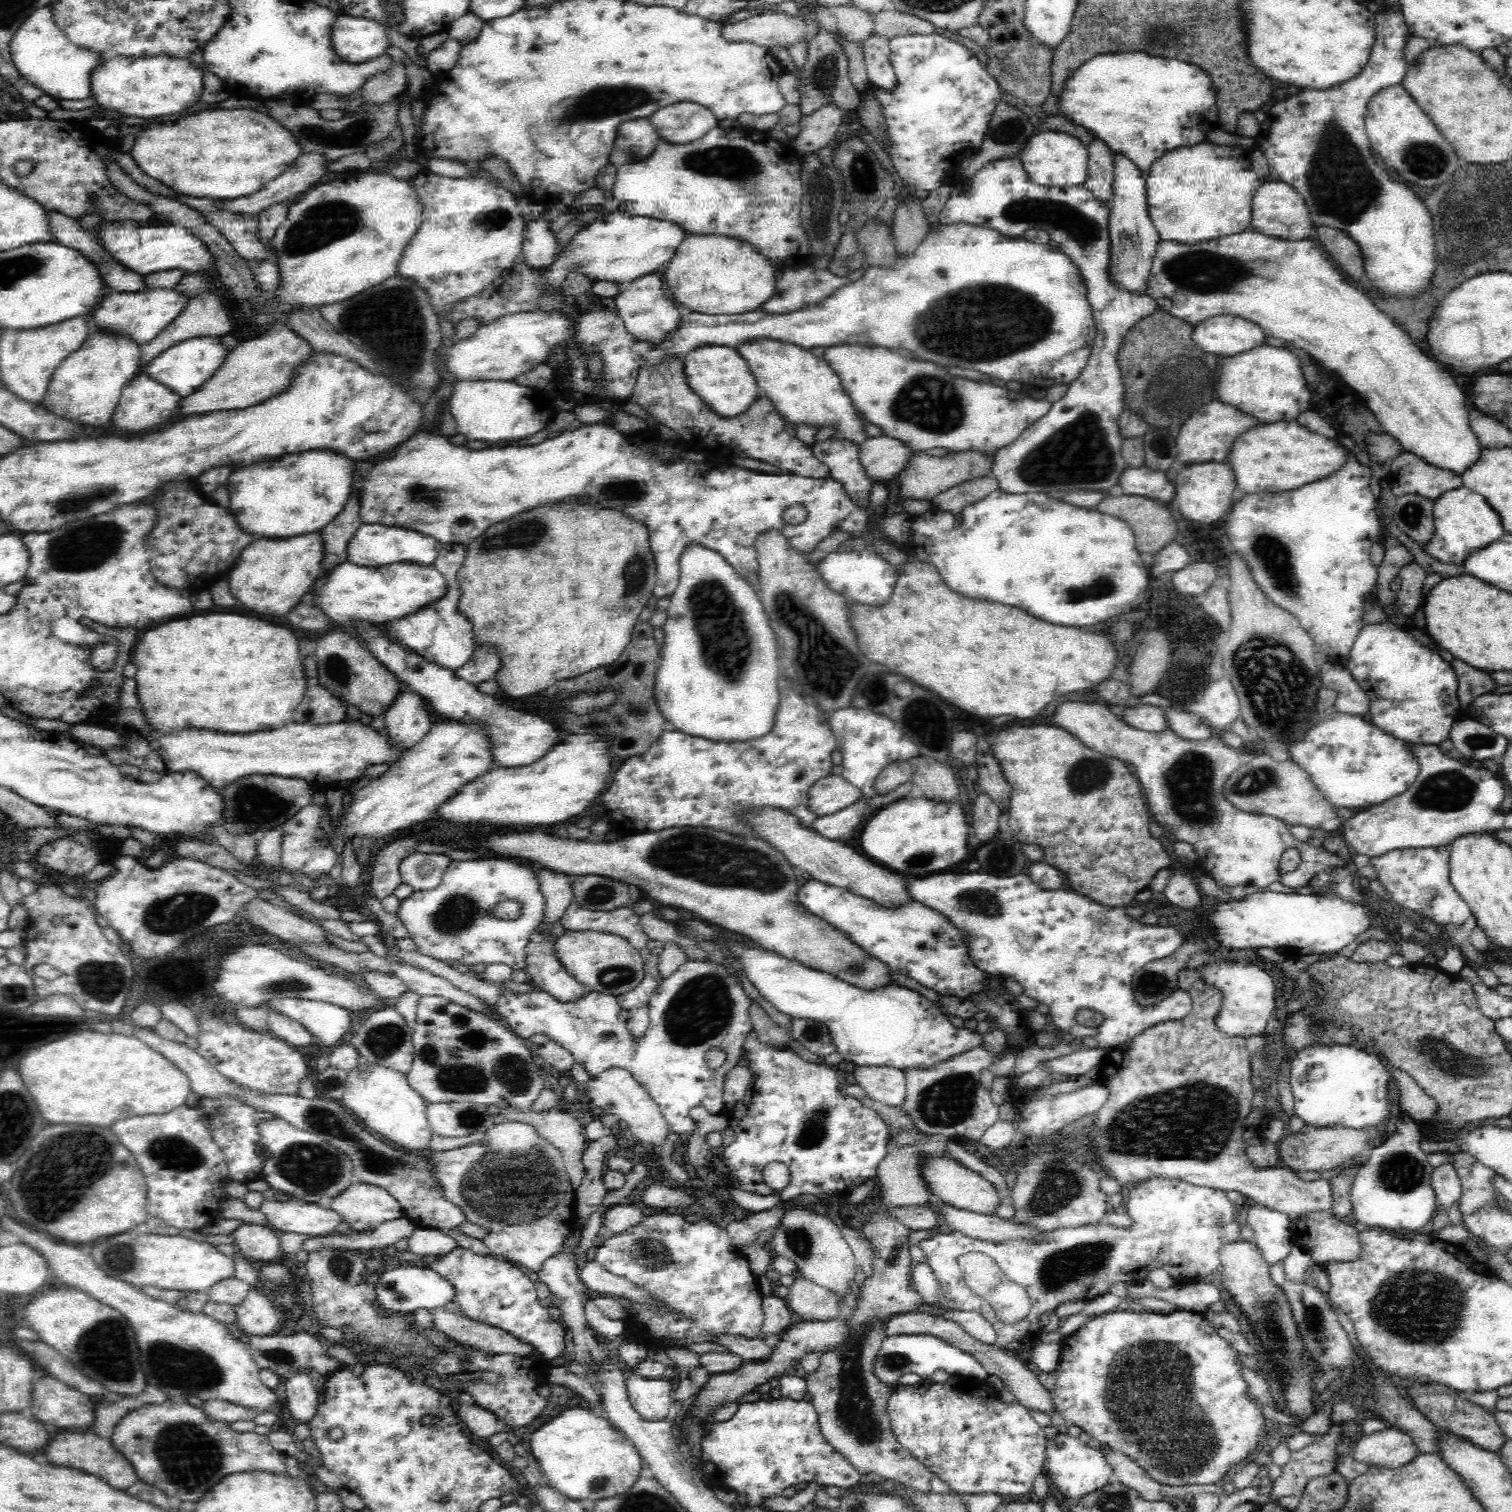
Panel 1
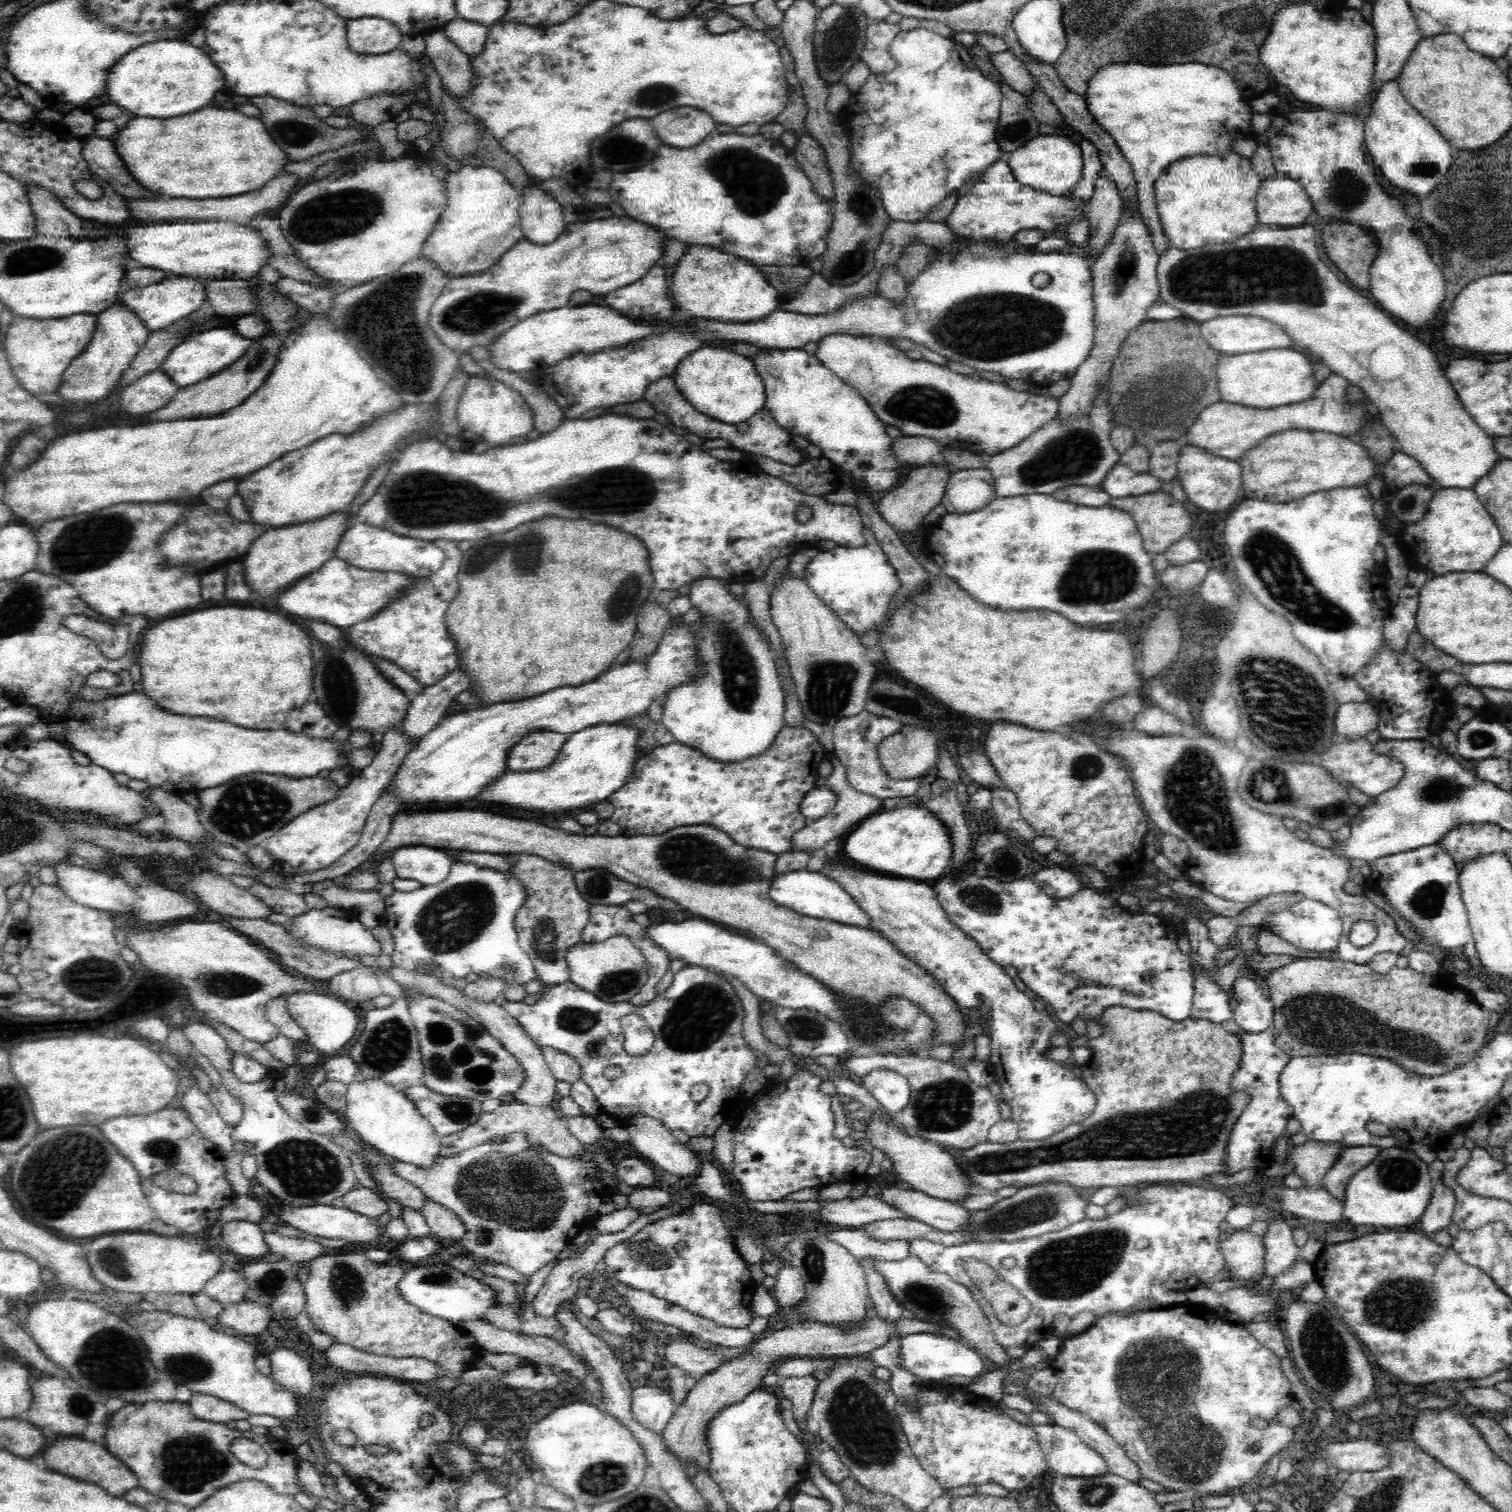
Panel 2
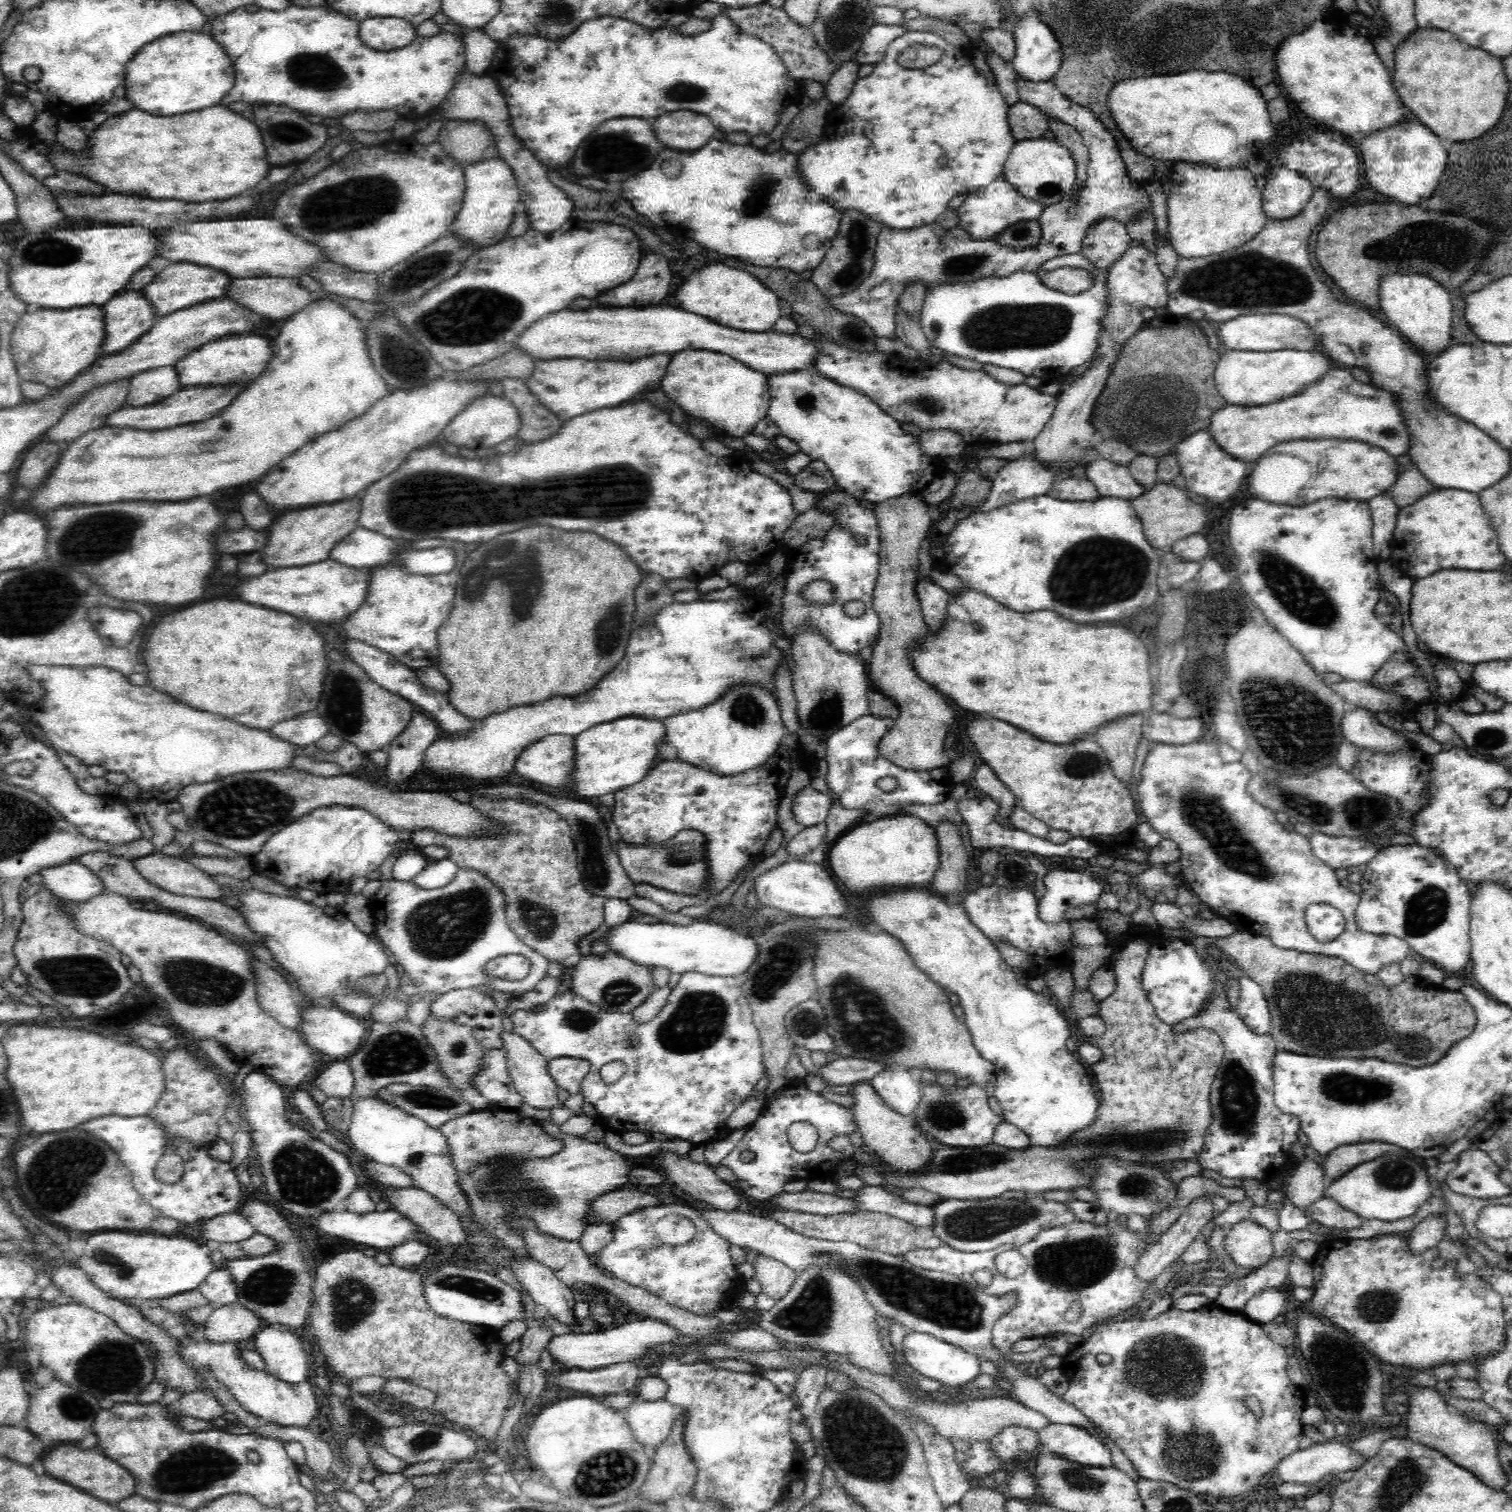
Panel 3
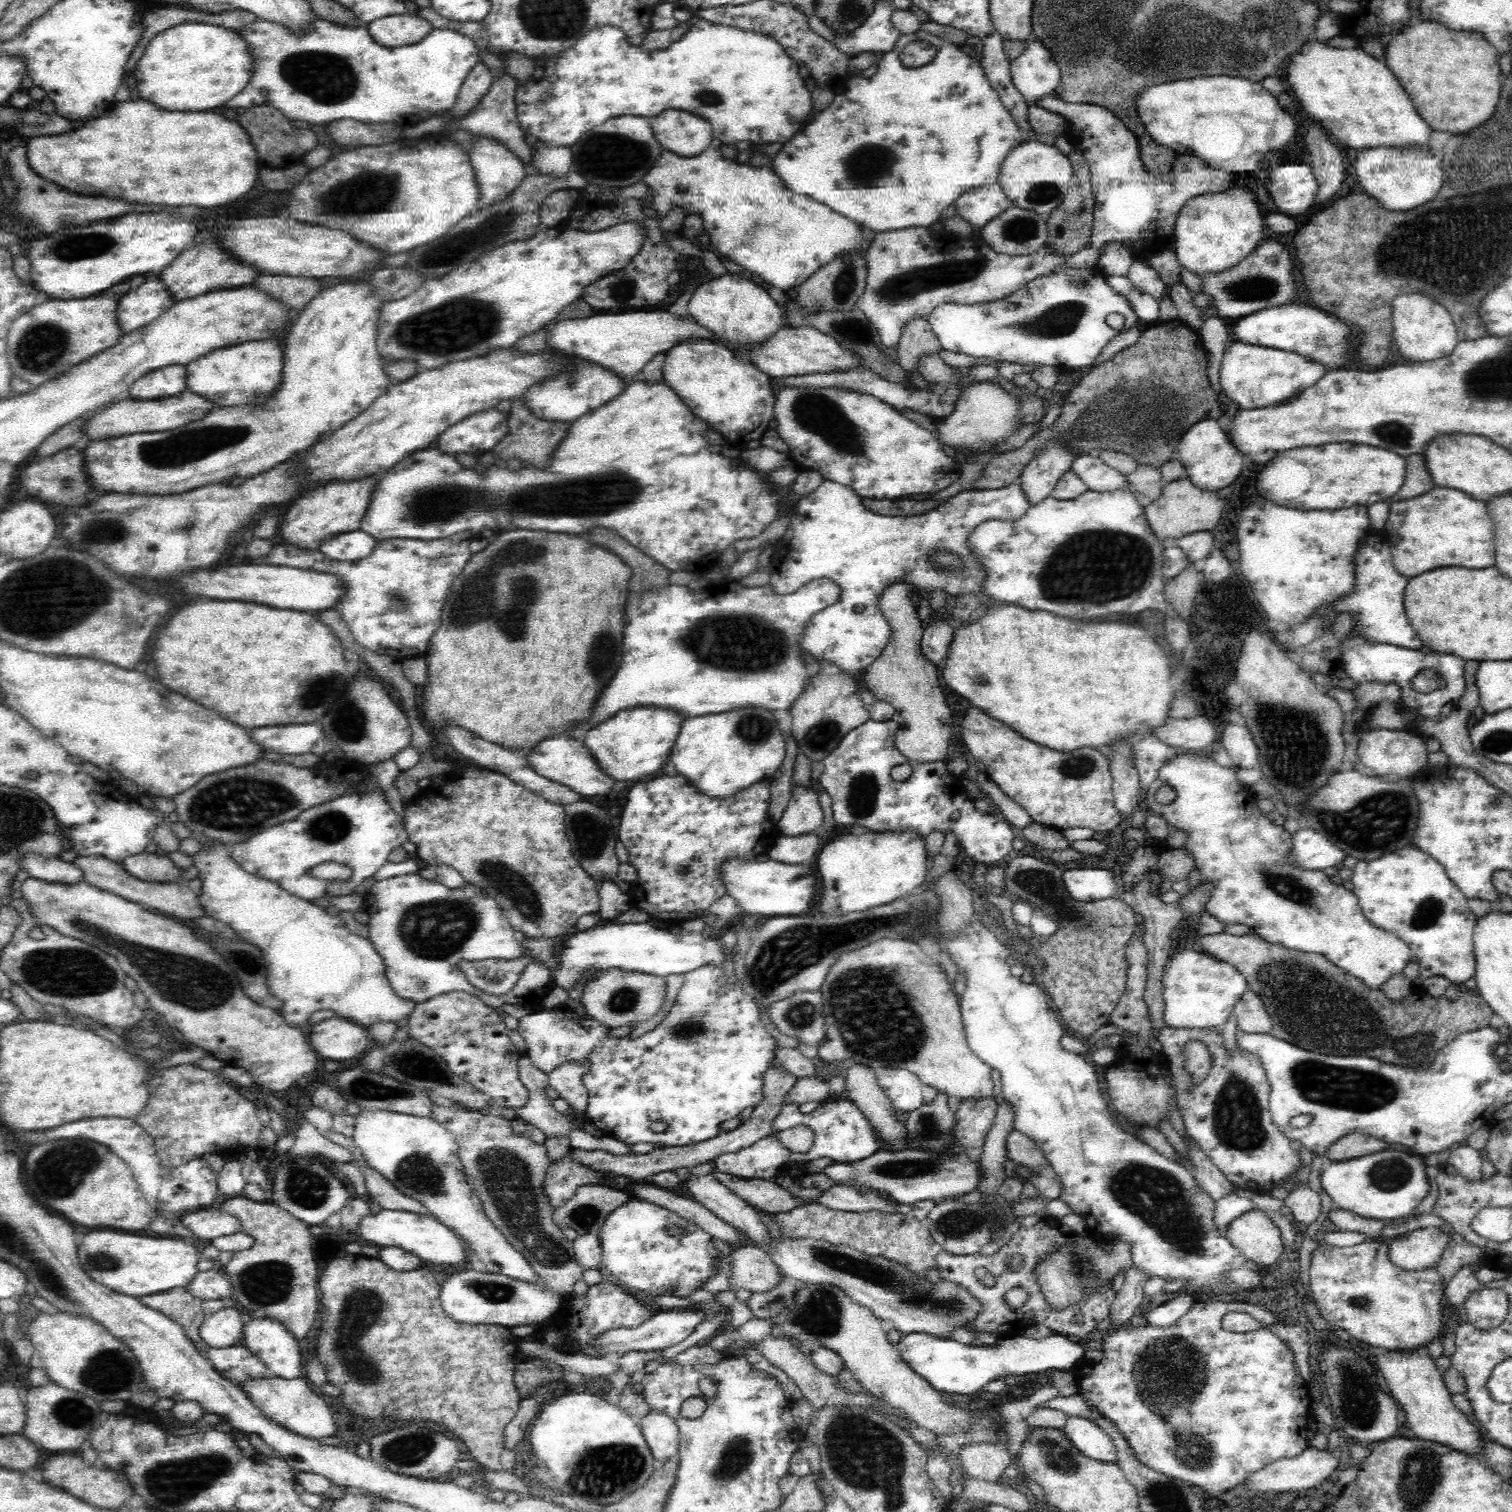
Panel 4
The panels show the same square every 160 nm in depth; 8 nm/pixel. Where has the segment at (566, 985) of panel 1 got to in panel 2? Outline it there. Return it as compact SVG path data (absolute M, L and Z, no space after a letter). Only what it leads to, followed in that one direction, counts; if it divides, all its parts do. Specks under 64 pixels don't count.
M504 853L510 861L508 873L512 873L524 887L524 903L515 914L515 931L519 946L528 954L536 968L537 979L546 985L569 982L568 950L581 943L584 927L589 921L589 908L575 881L575 871L546 861L545 858L526 853Z

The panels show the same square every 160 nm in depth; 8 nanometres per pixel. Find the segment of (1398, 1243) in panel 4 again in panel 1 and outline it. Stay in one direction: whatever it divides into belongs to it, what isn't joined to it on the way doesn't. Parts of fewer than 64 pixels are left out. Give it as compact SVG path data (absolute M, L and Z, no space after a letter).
M1443 1163L1431 1174L1431 1187L1436 1197L1435 1210L1448 1212L1461 1197L1461 1185L1452 1163Z

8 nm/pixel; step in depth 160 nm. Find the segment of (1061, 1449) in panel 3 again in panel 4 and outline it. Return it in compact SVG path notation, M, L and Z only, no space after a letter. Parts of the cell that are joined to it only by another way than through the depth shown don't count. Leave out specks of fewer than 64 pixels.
M1080 1416L1069 1417L1062 1433L1084 1457L1102 1463L1117 1460L1117 1451L1110 1436L1104 1433L1092 1419Z

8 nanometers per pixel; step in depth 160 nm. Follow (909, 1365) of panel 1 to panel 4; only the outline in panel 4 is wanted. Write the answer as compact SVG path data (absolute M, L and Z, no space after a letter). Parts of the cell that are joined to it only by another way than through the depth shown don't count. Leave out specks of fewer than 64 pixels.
M916 1332L903 1335L896 1348L914 1372L936 1390L948 1394L974 1394L990 1381L1003 1379L1007 1375L1024 1376L1052 1368L1072 1368L1085 1352L1082 1343L1070 1341L1063 1335L1036 1340L1020 1334L1012 1338L996 1338L994 1345L984 1346L974 1342L963 1344L954 1339Z

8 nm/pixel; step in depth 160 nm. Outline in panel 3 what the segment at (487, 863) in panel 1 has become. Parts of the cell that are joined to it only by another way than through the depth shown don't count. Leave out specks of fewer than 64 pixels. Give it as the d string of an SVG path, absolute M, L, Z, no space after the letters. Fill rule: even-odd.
M458 869L457 876L451 883L439 889L420 888L415 882L402 880L381 880L381 885L370 897L374 915L373 933L380 939L380 944L387 954L396 959L399 969L408 975L410 985L400 985L398 990L407 997L419 994L442 994L449 990L471 989L488 986L510 995L511 999L521 998L534 990L541 980L547 978L550 962L548 958L538 955L516 937L505 917L507 905L506 895L492 884L492 881L475 870ZM518 954L530 960L529 974L520 981L491 980L484 972L483 967L498 956Z

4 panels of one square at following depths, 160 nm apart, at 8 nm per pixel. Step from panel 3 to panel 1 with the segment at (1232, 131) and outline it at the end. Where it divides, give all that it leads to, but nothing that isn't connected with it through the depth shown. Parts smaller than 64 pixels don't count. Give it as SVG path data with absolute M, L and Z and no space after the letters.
M1142 52L1100 54L1079 67L1066 82L1060 94L1060 110L1074 123L1092 130L1114 154L1124 155L1139 167L1144 179L1148 178L1153 162L1177 147L1205 143L1208 129L1221 128L1218 117L1217 89L1212 79L1198 65L1186 64L1174 58L1154 58Z

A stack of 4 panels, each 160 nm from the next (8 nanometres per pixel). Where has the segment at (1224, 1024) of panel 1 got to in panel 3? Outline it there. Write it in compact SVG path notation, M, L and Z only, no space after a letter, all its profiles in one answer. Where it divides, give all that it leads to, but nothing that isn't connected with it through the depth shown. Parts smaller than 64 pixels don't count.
M1244 975L1240 976L1237 982L1240 994L1237 1015L1240 1021L1256 1034L1269 1034L1271 1015L1262 987Z

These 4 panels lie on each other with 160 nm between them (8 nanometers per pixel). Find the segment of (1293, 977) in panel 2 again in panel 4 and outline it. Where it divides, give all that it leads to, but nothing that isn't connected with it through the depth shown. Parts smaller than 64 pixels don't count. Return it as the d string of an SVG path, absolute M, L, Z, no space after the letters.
M1210 934L1200 938L1203 953L1236 968L1246 978L1249 990L1255 992L1272 1018L1271 1034L1298 1048L1332 1056L1369 1056L1394 1066L1427 1068L1436 1055L1460 1034L1490 1026L1495 1014L1477 993L1467 992L1458 1000L1431 998L1412 992L1400 1003L1394 1003L1381 991L1365 986L1358 978L1331 964L1323 955L1308 954L1272 945L1259 936Z

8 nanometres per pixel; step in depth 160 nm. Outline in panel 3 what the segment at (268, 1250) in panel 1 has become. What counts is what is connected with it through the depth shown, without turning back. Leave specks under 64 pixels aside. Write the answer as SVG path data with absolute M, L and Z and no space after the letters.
M236 1211L209 1218L200 1226L199 1231L200 1236L207 1241L216 1240L219 1243L246 1241L254 1233L248 1220Z

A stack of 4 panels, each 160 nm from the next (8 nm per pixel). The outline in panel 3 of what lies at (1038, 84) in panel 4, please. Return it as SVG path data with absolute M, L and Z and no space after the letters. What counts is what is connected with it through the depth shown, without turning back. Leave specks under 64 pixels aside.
M1037 10L1029 11L1028 14L1022 15L1021 19L1017 20L1009 29L1013 38L1016 39L1016 54L1011 61L1015 74L1019 78L1033 83L1054 80L1063 61L1062 50L1054 31L1039 18L1039 12Z

